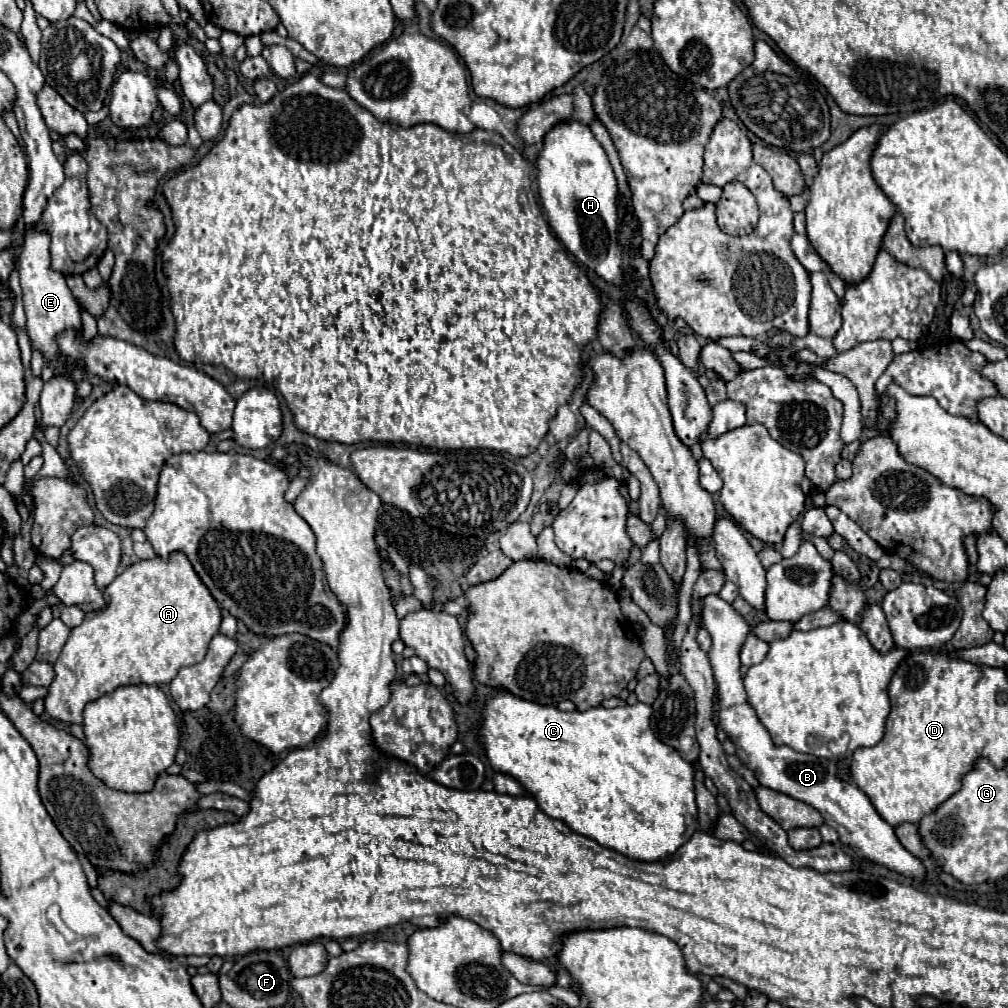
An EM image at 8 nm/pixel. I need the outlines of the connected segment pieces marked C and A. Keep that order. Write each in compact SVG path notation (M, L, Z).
M497 691L485 707L481 739L493 769L517 779L525 791L535 795L537 805L549 817L565 821L573 831L629 859L665 861L697 831L695 767L679 751L655 739L649 717L651 707L645 703L565 713L549 705L517 699L507 691Z
M173 553L169 559L137 561L105 587L103 597L107 605L101 611L87 613L83 623L71 629L53 669L55 679L45 697L45 713L67 725L83 725L83 709L87 703L111 693L123 685L163 685L169 683L181 667L197 665L205 657L209 639L219 631L221 609L209 595L183 553Z

